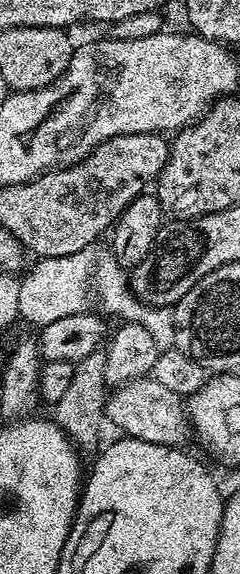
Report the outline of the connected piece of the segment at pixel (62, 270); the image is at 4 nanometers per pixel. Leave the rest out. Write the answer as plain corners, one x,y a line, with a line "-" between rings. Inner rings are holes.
95,245
80,249
80,253
68,253
68,257
38,259
35,267
31,266
21,276
18,319
35,323
35,328
40,329
44,325
52,325
52,321
61,321
72,313
87,310
95,299
107,316
119,315
119,320
144,325
144,329
152,333
152,341
156,341
159,352
171,350
176,337
173,310
169,307
150,307
136,298
128,286
123,268
114,260
113,254
102,255
100,248

